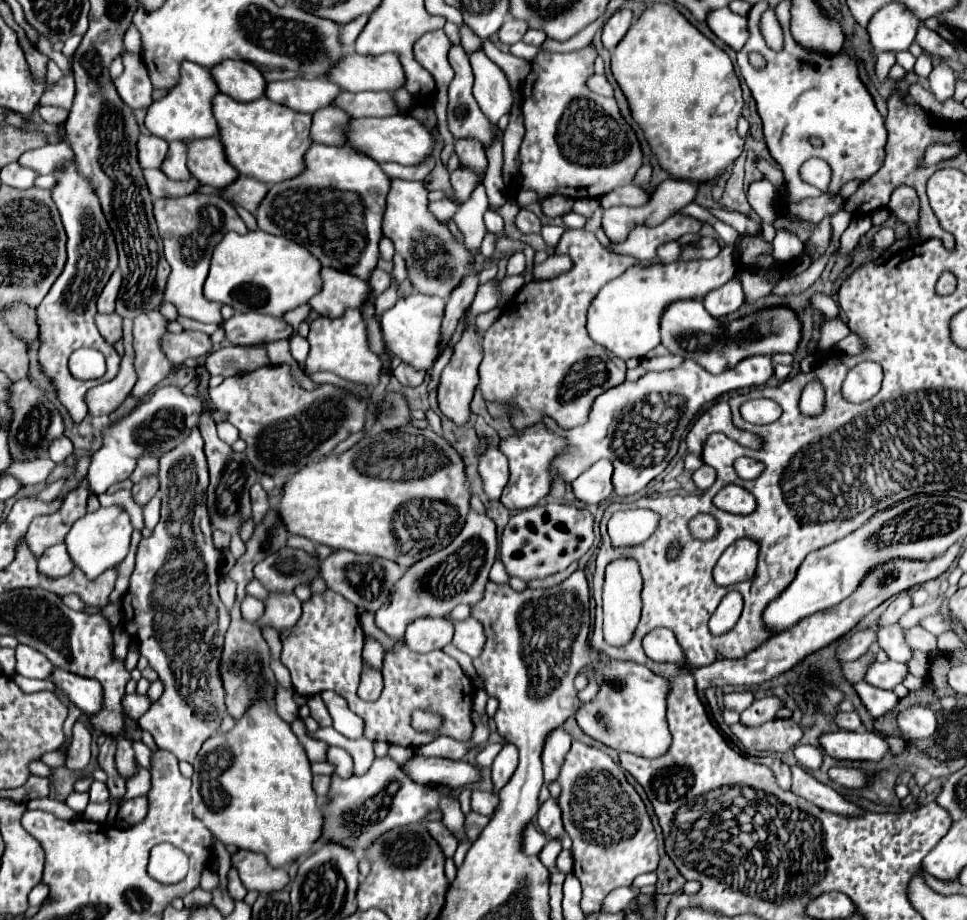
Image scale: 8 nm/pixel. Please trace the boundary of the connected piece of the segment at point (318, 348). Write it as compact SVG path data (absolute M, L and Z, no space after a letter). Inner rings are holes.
M348 310L342 318L328 318L328 316L316 318L310 324L308 342L310 342L310 354L306 360L306 372L332 372L348 382L364 384L366 388L378 386L382 360L378 358L378 354L370 350L366 338L366 322L360 310Z

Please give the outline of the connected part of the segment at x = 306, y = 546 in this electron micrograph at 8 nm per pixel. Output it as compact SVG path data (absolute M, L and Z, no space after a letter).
M292 535L288 538L286 545L291 546L292 548L304 549L310 555L316 556L313 543L307 538Z

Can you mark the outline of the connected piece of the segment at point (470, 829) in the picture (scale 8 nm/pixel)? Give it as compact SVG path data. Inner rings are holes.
M470 812L470 814L466 816L466 834L468 834L468 838L474 842L474 840L480 836L480 832L486 828L488 822L490 822L490 818L480 816L480 814L476 814L476 812Z

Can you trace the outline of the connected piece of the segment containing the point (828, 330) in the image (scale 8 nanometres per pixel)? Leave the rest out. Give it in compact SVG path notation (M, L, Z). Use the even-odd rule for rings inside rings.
M824 316L822 324L820 324L818 350L830 350L830 348L834 348L848 334L850 334L850 328L846 326L846 322L842 322L840 318L828 318L828 316Z

